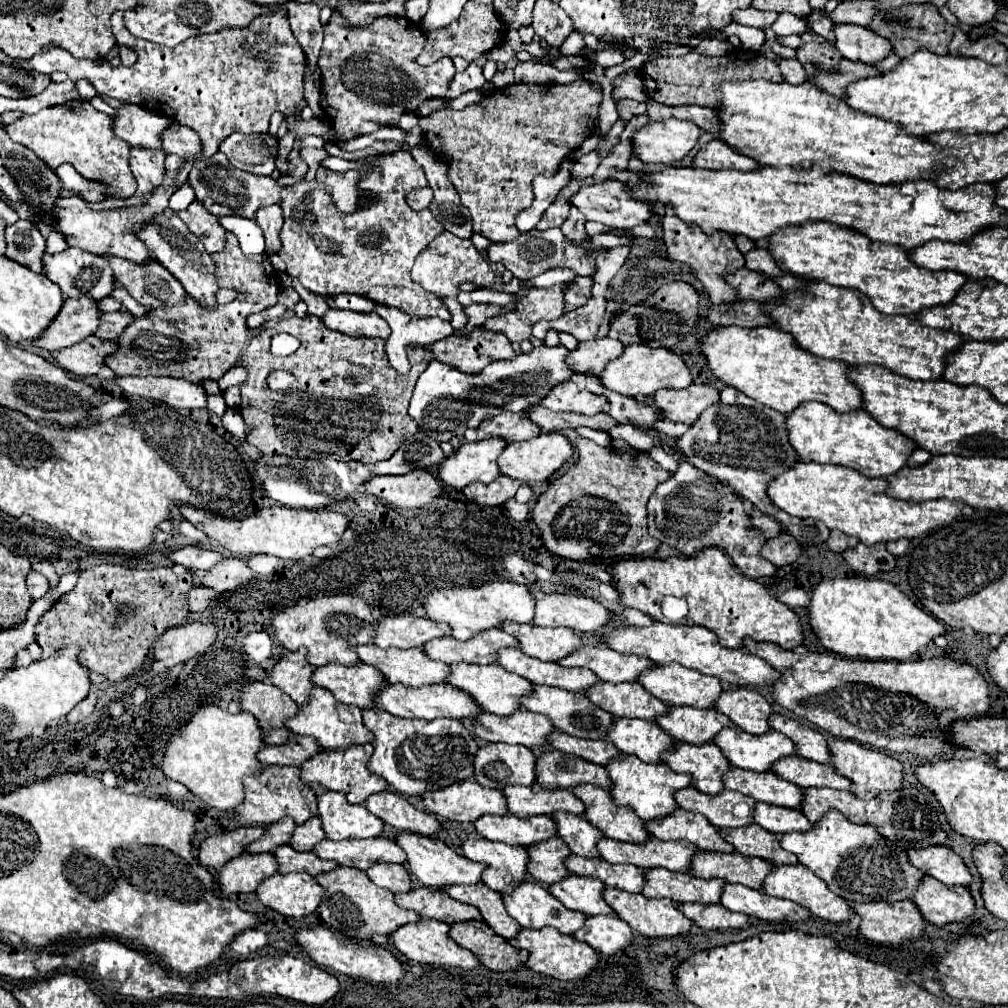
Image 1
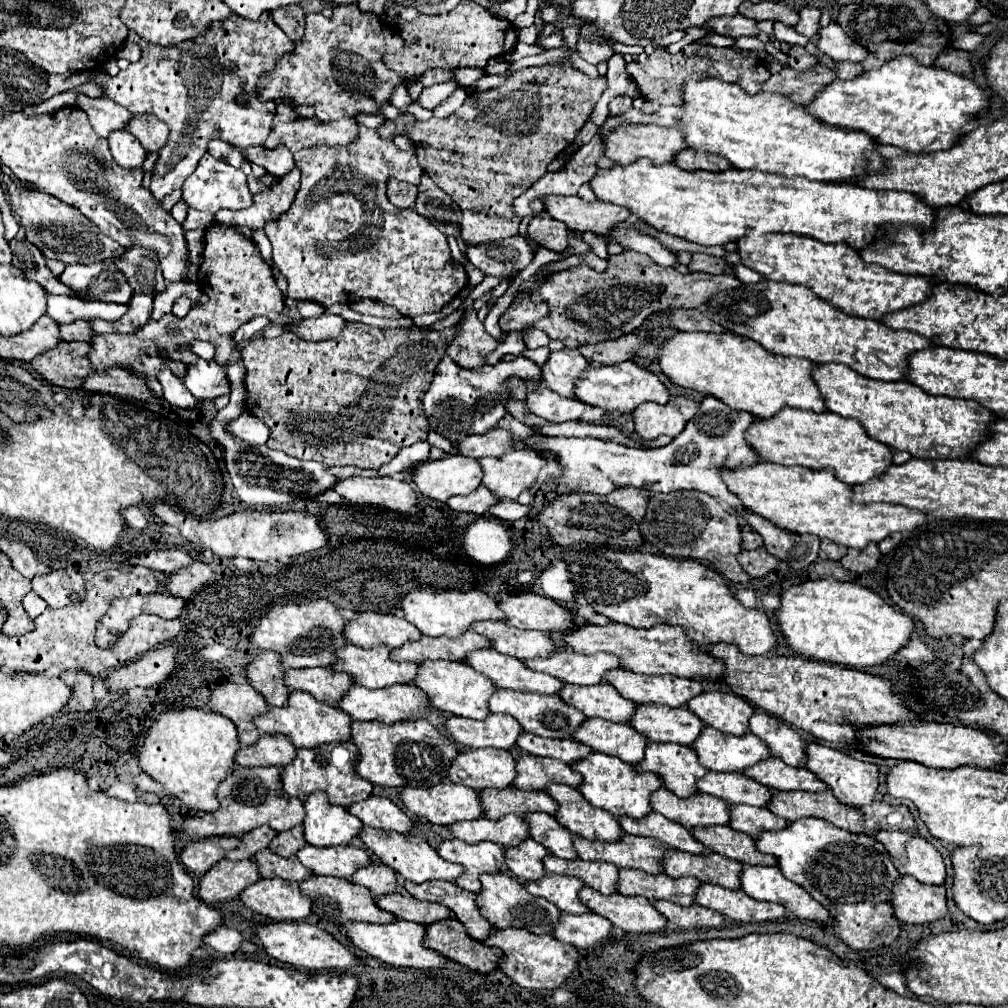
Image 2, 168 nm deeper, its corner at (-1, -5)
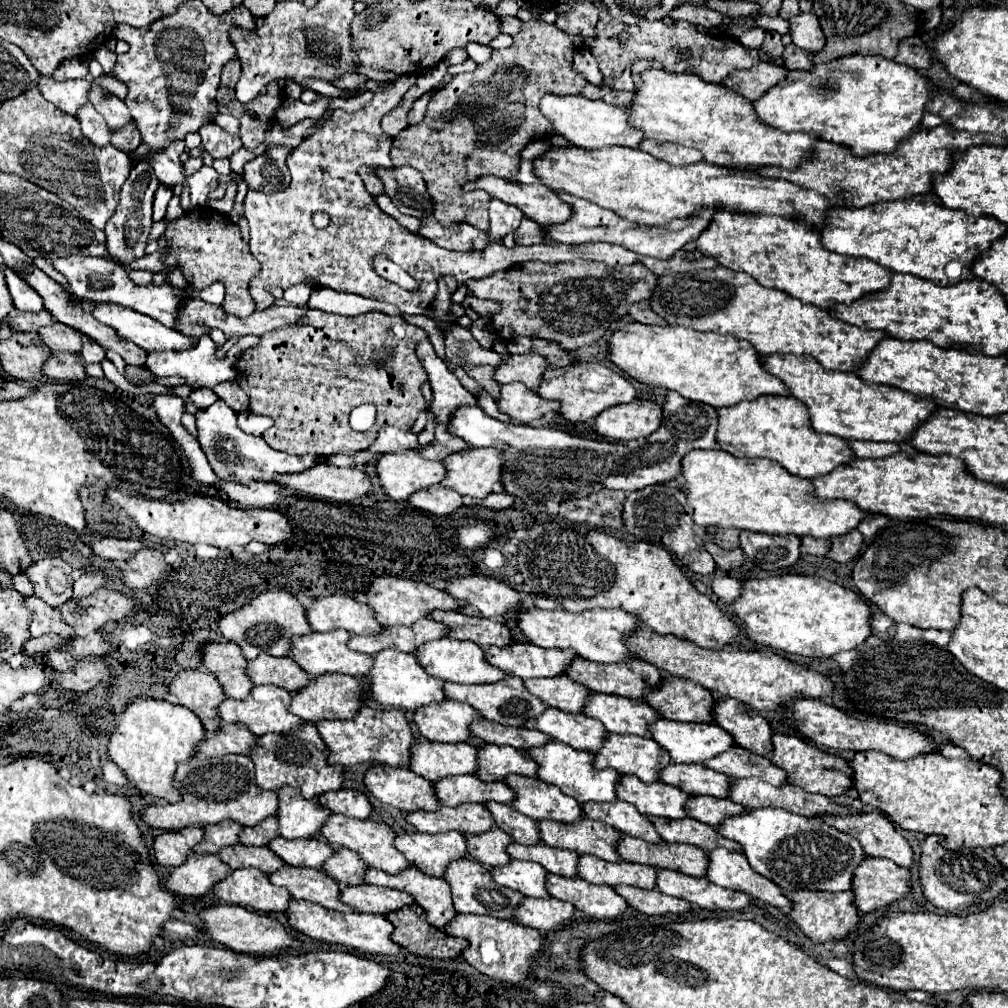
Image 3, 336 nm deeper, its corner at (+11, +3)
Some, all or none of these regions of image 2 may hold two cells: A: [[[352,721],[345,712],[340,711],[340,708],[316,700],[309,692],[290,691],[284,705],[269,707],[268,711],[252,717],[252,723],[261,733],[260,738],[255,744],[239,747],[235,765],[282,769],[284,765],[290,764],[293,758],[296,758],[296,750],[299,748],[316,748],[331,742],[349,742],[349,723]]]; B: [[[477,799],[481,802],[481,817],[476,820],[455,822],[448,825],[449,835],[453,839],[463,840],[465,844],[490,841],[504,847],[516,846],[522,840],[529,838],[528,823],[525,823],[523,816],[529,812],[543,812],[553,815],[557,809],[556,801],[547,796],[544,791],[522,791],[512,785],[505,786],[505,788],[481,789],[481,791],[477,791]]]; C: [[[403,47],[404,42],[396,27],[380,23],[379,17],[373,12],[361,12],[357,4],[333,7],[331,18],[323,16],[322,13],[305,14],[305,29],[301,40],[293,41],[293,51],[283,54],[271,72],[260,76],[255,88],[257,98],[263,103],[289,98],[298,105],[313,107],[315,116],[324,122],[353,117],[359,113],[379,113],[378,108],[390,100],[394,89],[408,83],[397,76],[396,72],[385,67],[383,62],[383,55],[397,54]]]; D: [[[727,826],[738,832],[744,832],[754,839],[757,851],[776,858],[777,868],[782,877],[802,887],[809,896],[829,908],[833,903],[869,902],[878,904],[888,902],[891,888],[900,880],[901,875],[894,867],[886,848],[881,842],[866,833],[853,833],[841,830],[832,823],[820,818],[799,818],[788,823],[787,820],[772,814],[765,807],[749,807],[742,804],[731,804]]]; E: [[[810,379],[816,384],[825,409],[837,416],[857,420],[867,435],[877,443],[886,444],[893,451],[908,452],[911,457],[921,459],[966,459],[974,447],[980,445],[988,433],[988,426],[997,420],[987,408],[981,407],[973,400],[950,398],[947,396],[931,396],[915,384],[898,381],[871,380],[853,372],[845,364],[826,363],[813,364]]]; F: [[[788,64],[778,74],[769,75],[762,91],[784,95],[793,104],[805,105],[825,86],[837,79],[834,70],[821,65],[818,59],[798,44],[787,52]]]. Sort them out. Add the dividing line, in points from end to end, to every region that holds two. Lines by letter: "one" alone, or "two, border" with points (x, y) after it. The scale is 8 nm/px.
A: two, border (261, 734), (267, 732), (283, 735), (296, 749)
B: two, border (481, 817), (497, 819), (506, 813), (515, 813), (522, 817)
C: one
D: two, border (789, 823), (780, 829), (762, 831), (754, 838)
E: one
F: two, border (818, 63), (802, 70), (786, 65)

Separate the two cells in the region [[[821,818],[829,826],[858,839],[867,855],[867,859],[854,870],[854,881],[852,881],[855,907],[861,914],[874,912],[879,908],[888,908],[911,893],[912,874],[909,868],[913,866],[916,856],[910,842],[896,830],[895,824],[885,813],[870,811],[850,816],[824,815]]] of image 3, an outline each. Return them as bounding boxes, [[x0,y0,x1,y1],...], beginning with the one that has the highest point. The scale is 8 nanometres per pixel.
[[821,811,916,869],[854,857,911,914]]

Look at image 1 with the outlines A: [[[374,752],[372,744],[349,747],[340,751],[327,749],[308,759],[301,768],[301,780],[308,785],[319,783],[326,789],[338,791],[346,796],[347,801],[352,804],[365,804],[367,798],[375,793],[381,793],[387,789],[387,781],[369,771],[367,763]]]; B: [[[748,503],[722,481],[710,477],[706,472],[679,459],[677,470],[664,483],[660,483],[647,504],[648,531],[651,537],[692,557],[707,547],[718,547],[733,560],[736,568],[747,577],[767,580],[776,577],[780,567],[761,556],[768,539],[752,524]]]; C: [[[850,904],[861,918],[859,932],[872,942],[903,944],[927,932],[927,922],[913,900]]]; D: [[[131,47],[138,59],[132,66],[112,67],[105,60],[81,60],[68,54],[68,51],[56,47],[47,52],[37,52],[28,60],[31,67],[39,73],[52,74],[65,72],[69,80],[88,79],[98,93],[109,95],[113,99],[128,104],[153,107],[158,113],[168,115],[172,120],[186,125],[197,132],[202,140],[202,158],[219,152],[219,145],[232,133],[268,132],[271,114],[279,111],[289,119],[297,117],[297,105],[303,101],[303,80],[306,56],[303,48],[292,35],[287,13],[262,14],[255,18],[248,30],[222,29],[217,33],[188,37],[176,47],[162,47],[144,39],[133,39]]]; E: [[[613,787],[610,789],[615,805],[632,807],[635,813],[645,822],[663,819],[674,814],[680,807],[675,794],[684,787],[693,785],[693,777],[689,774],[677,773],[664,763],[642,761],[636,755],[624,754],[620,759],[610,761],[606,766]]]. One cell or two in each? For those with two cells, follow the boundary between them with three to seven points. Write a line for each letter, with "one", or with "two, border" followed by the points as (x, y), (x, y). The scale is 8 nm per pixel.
A: one
B: one
C: one
D: one
E: one

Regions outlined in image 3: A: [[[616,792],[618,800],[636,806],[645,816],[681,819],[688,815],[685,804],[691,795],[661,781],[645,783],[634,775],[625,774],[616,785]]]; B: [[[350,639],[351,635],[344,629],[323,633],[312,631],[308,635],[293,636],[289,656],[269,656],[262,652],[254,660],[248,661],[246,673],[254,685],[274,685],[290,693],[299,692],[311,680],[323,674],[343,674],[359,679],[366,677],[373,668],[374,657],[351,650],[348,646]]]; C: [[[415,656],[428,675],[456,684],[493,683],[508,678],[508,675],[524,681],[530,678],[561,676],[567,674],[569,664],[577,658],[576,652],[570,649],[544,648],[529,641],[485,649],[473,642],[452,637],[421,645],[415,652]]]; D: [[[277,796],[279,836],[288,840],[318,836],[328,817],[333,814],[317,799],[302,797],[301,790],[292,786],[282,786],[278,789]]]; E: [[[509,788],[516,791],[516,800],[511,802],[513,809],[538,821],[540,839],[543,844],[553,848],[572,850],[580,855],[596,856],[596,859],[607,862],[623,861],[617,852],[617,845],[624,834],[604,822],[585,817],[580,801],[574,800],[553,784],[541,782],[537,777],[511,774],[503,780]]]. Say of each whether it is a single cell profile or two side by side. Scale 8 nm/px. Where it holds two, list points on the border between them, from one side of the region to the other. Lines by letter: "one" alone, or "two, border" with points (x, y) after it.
A: one
B: two, border (288, 656), (301, 667), (313, 678)
C: two, border (485, 649), (484, 657), (494, 666), (509, 674)
D: one
E: two, border (584, 817), (571, 823), (547, 819), (538, 821)

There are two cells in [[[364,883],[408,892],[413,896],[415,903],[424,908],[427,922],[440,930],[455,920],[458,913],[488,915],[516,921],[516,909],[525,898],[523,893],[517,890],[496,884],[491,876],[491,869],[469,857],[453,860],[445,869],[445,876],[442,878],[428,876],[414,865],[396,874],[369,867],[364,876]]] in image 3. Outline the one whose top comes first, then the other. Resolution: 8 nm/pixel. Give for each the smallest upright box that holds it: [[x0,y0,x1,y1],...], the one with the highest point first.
[[444,857,525,921],[364,865,459,930]]

